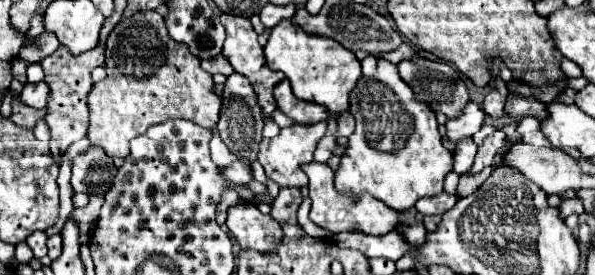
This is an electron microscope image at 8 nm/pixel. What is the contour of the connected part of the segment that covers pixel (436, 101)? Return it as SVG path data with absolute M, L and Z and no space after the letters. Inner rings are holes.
M414 56L410 60L398 62L396 68L398 68L400 78L406 84L410 84L416 100L428 104L432 108L432 112L442 112L442 114L446 114L446 118L454 118L454 116L460 116L460 112L464 110L464 106L470 100L468 88L464 84L464 80L460 78L460 72L446 62L436 62L436 60L428 60L422 56Z

